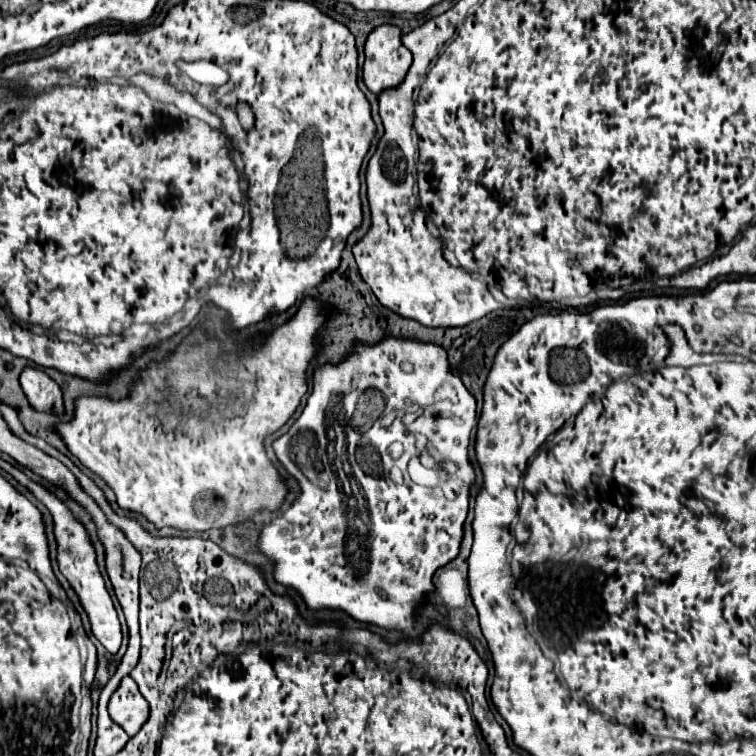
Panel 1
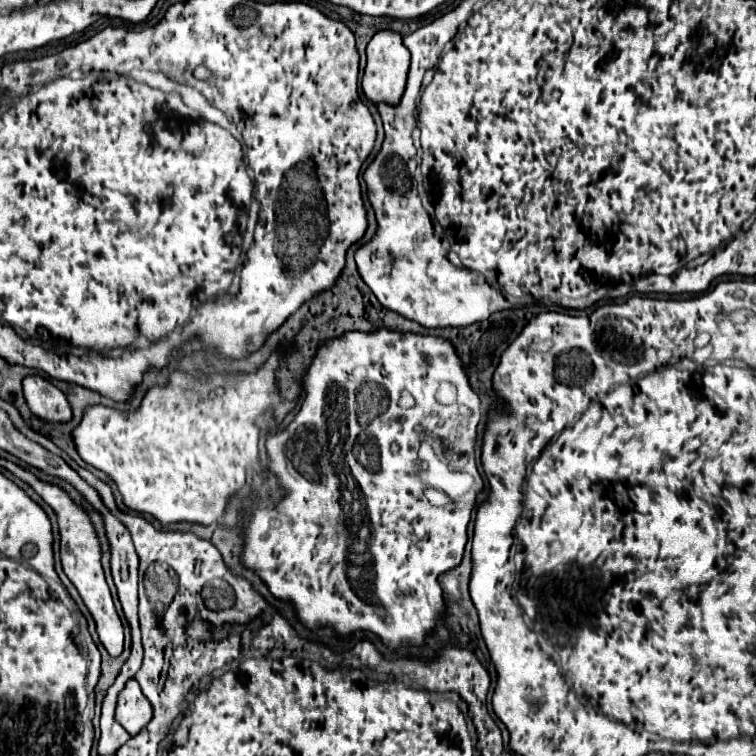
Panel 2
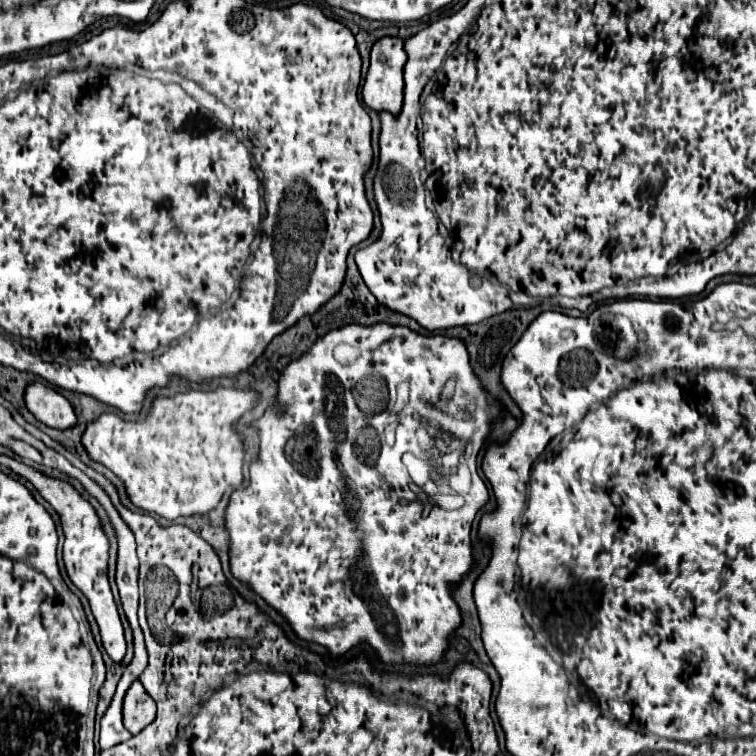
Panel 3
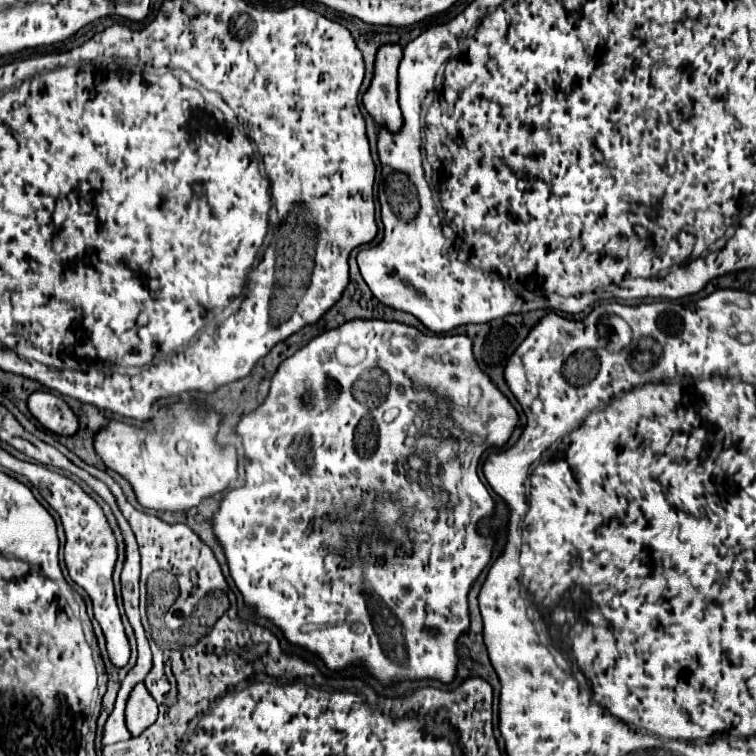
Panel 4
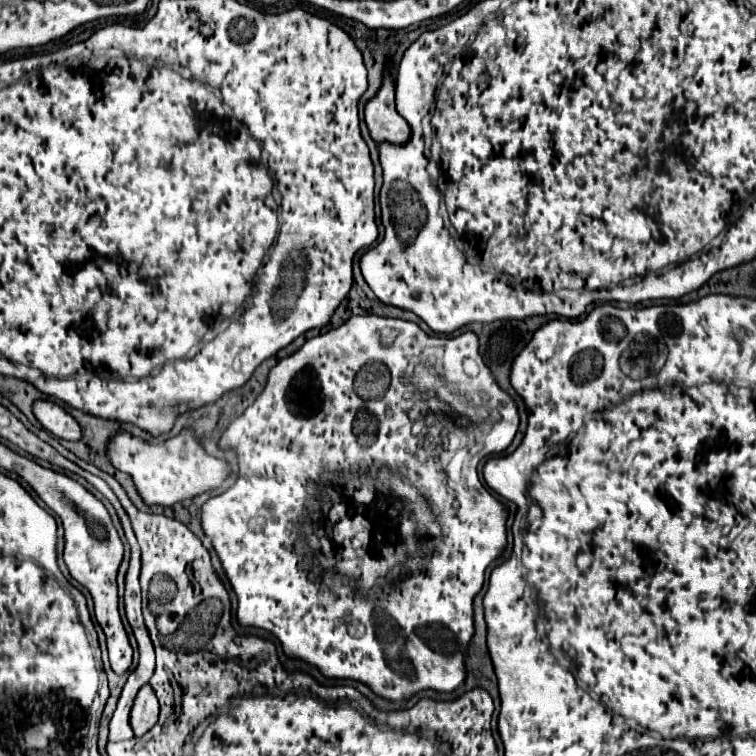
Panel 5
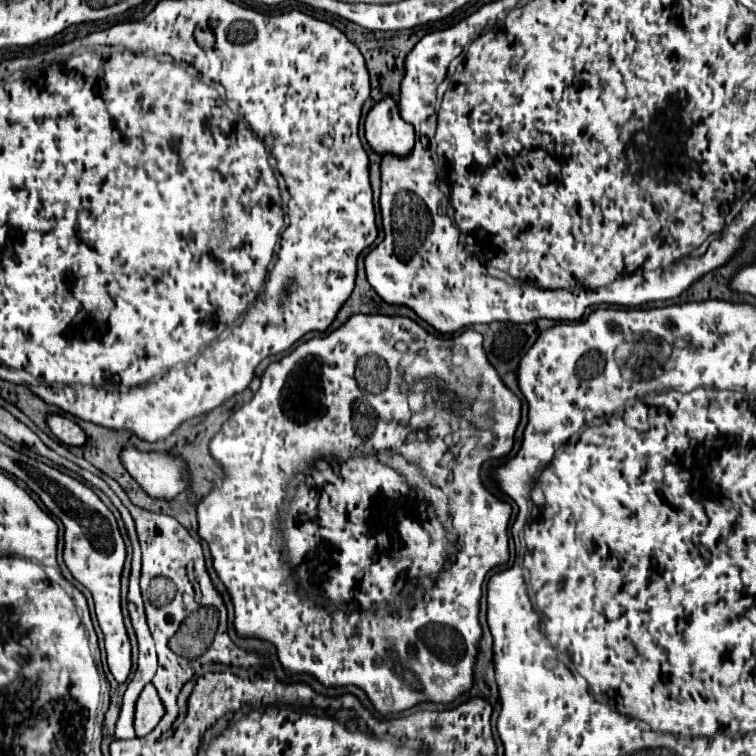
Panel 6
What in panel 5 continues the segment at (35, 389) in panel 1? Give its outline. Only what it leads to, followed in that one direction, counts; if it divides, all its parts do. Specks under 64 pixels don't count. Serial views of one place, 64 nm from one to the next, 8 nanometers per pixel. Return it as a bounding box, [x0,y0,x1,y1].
[32,400,80,440]

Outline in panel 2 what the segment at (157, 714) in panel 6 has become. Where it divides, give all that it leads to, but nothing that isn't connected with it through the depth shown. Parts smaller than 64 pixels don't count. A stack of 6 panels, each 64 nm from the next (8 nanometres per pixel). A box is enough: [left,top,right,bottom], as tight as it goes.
[116,680,152,736]

